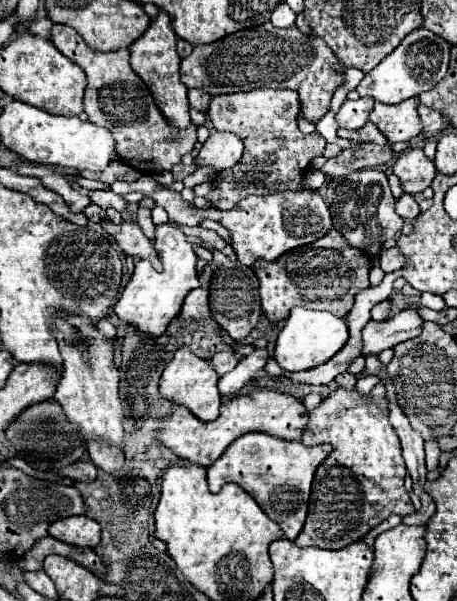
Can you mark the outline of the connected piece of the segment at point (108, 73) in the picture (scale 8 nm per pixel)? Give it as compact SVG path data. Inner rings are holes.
M62 24L52 26L50 40L66 58L70 58L86 72L88 86L84 94L84 110L88 114L88 120L112 132L116 140L116 152L124 164L144 174L150 174L158 168L172 170L172 166L180 164L180 158L186 152L194 150L196 124L190 124L186 130L178 130L166 122L162 112L156 108L152 94L148 92L142 78L138 78L136 72L130 68L128 48L120 48L112 52L96 52L86 46L86 42L76 30ZM172 132L180 132L180 140L170 142L168 136Z

